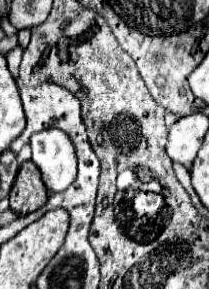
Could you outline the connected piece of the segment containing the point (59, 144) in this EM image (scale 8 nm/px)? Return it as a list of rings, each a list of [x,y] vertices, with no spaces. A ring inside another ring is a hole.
[[[59,128],[35,132],[29,140],[33,164],[41,170],[49,192],[63,192],[77,176],[77,156],[71,138]]]

